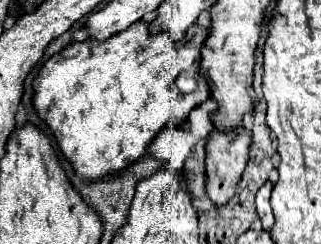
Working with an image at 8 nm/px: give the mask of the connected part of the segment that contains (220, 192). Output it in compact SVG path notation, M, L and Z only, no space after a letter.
M237 127L233 131L219 131L213 129L213 133L207 139L207 195L211 197L211 201L215 205L223 205L231 199L231 195L235 193L235 185L247 165L249 159L249 147L251 147L251 135L247 133L245 127Z

